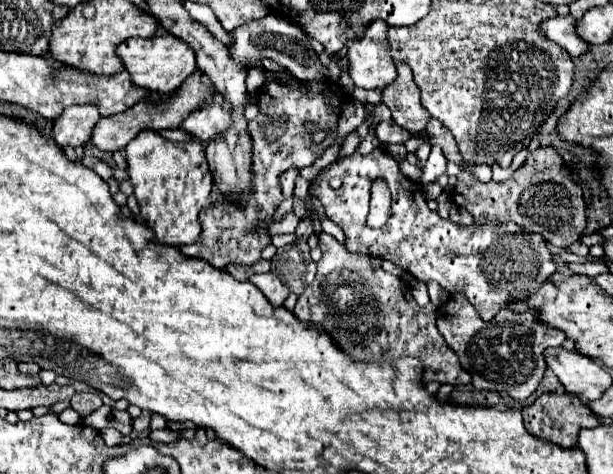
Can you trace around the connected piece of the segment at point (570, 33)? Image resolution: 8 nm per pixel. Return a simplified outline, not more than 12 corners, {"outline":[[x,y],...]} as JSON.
{"outline":[[548,19],[540,31],[572,57],[588,53],[576,33],[576,19]]}

